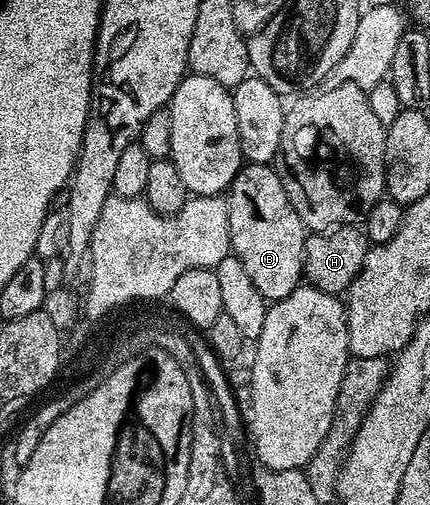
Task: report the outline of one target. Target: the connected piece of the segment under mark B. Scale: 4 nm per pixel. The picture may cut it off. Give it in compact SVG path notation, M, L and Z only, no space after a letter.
M244 163L239 173L233 178L227 196L227 205L229 206L231 250L241 262L241 266L245 266L253 286L257 286L257 290L261 290L261 294L269 302L293 294L293 290L300 287L304 279L303 251L309 232L303 227L297 210L293 210L289 202L289 194L285 194L285 186L281 182L278 171L271 164Z

